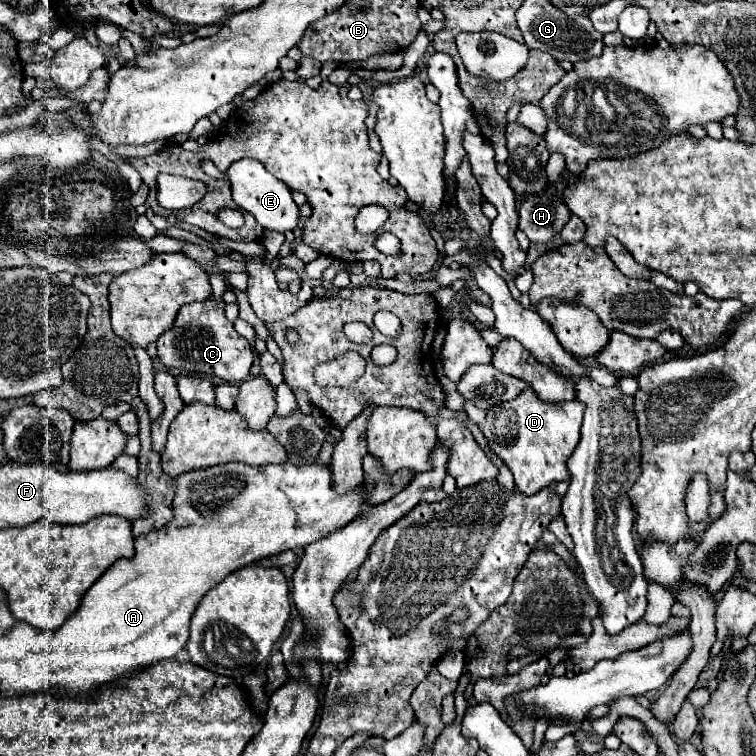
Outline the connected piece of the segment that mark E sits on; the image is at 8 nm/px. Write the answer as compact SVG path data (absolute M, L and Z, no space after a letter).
M243 158L243 160L233 162L227 170L227 176L231 182L233 200L235 200L237 208L251 212L253 218L265 230L275 230L279 234L285 234L285 232L293 232L299 226L301 212L291 196L291 190L281 180L277 180L273 174L269 174L257 160Z

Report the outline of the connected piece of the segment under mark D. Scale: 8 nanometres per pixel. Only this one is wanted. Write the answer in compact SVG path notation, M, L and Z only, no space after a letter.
M531 388L523 390L519 398L503 402L487 410L485 422L479 426L489 442L489 448L503 458L515 476L515 488L521 494L537 494L551 482L569 480L567 460L581 438L581 418L585 406L579 400L547 404Z

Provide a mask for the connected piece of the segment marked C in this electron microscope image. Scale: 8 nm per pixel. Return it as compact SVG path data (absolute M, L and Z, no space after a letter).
M205 300L183 306L173 322L173 328L167 330L157 342L161 364L175 370L189 370L191 374L199 376L217 376L225 382L247 380L253 362L253 350L225 318L223 306L225 302L221 300Z

